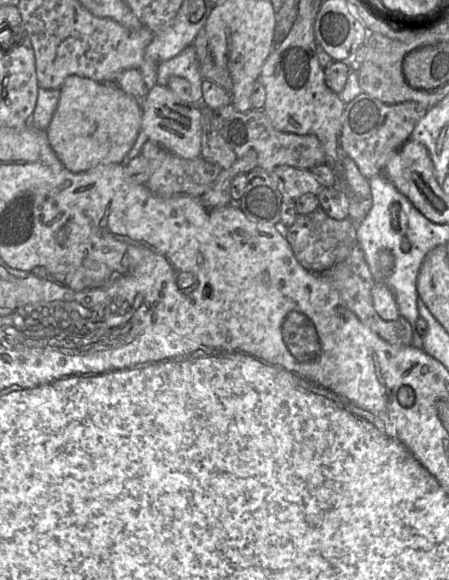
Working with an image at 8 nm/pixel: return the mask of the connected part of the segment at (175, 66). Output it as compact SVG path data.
M194 45L184 49L178 56L161 62L157 70L156 85L167 85L172 77L183 78L190 83L192 105L202 112L204 106L206 106L202 97L202 81L204 79L199 72L199 63Z

